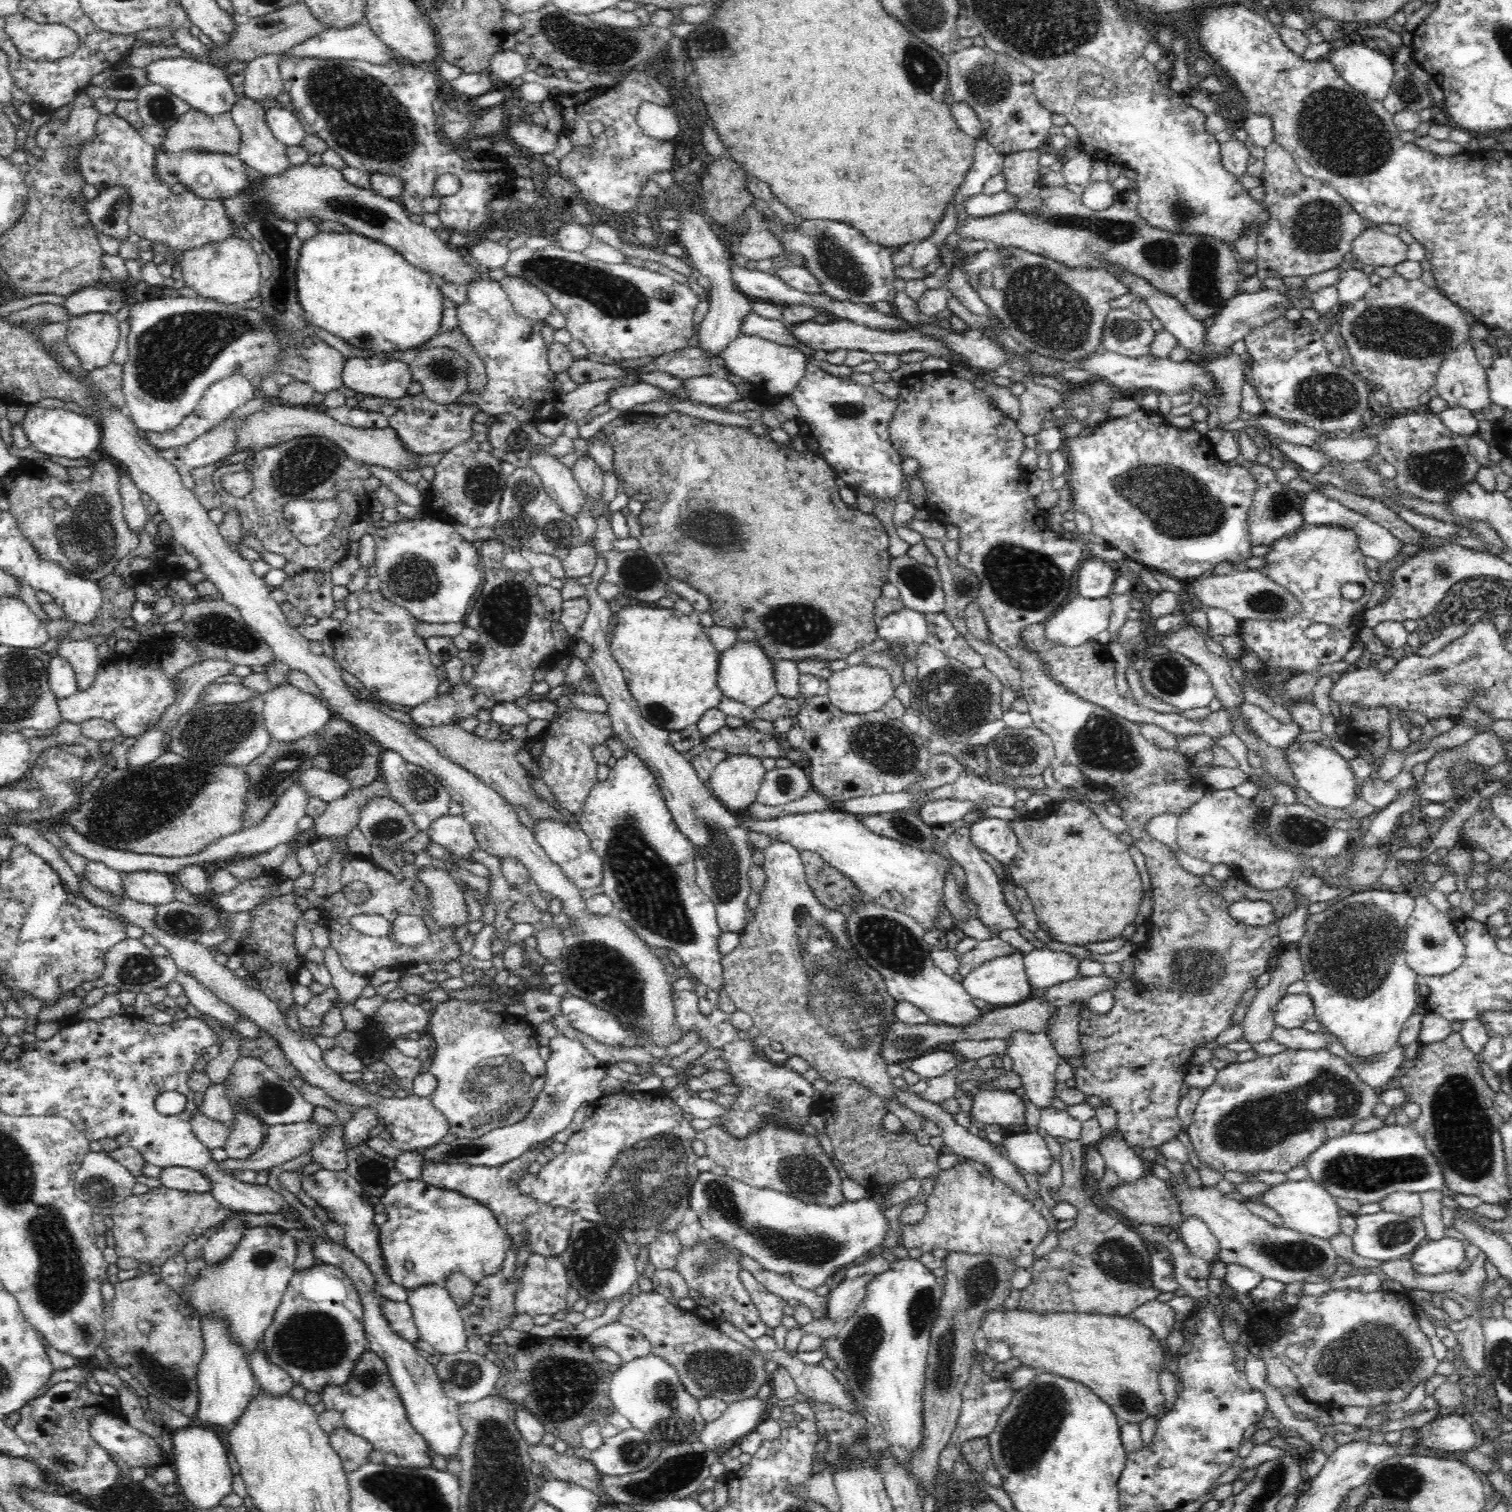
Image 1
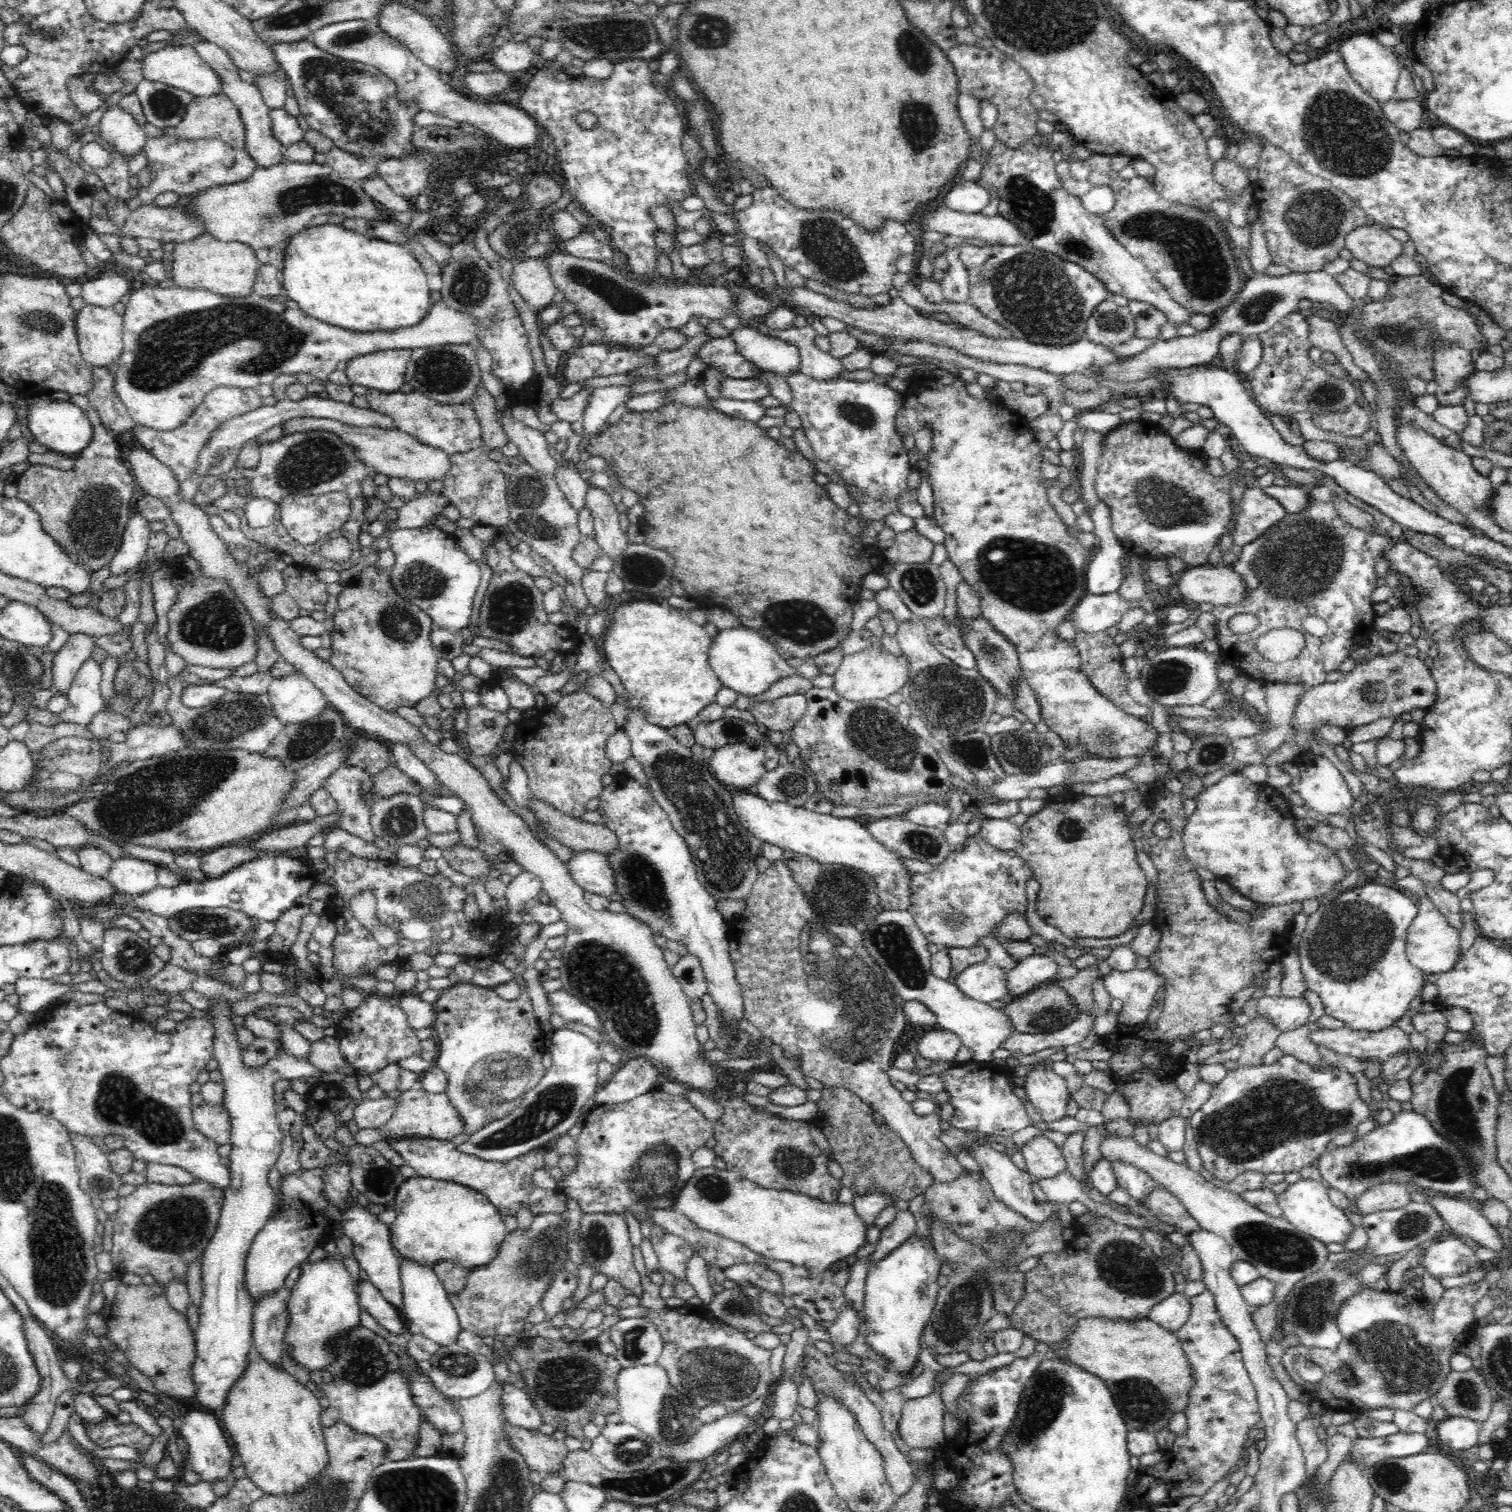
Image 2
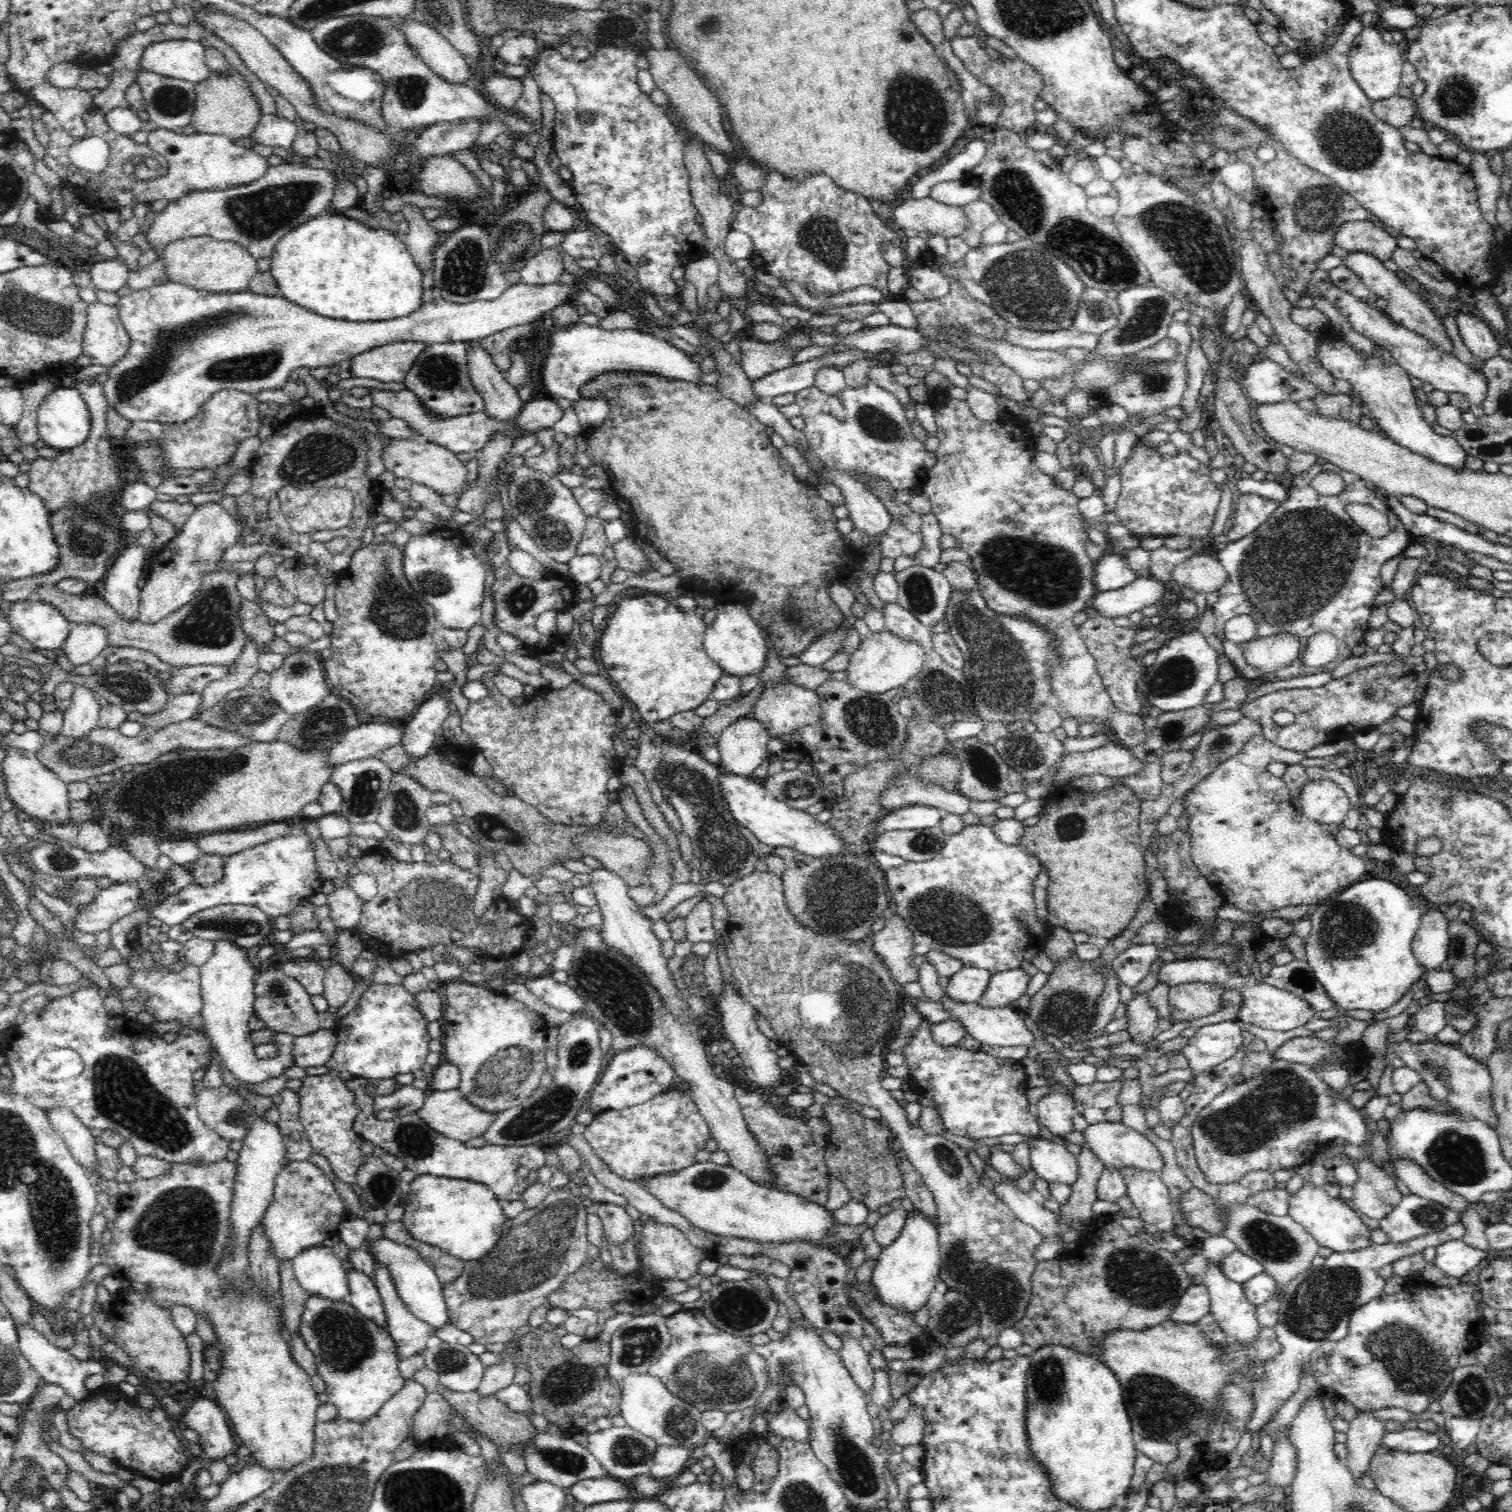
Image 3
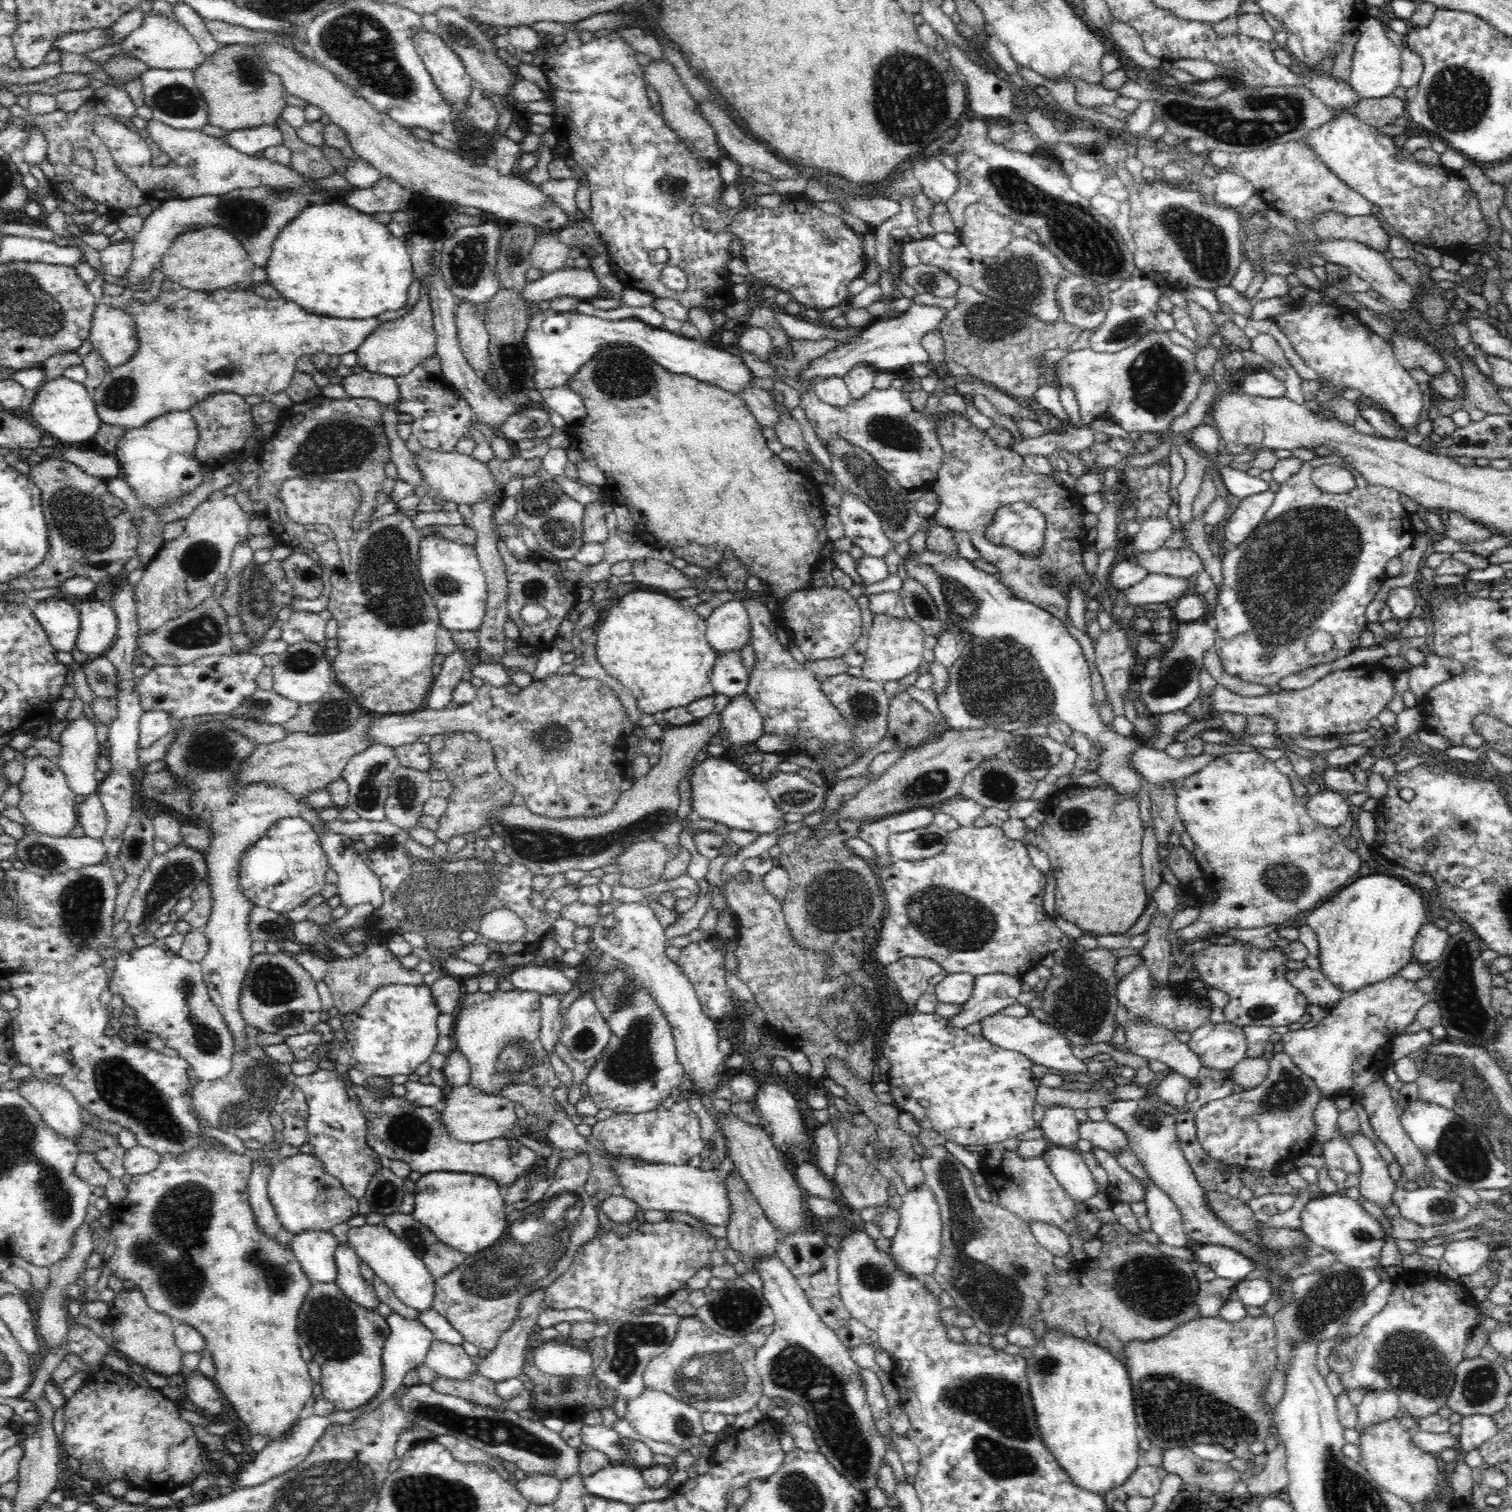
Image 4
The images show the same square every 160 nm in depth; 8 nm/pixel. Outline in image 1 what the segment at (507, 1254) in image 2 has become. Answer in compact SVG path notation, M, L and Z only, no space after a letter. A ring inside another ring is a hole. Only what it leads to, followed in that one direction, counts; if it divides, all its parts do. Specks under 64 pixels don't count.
M524 1266L515 1267L513 1277L509 1281L504 1279L502 1273L495 1272L490 1277L476 1283L470 1302L459 1310L469 1336L481 1337L484 1334L490 1335L496 1330L500 1331L510 1326L512 1316L519 1314L518 1309L514 1307L514 1294L520 1288L520 1280L522 1280L524 1268Z

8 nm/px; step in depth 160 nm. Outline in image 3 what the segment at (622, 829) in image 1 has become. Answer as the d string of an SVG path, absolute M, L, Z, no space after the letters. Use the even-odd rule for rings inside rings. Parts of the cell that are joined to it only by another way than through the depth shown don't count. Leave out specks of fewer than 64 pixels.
M732 988L724 992L724 996L718 1000L720 1014L722 1014L723 1032L726 1032L728 1040L732 1042L738 1052L737 1060L742 1064L746 1078L750 1082L756 1082L760 1088L772 1090L782 1076L782 1068L778 1065L778 1054L772 1049L772 1042L758 1029L754 1017L754 1008L746 1000L738 998Z

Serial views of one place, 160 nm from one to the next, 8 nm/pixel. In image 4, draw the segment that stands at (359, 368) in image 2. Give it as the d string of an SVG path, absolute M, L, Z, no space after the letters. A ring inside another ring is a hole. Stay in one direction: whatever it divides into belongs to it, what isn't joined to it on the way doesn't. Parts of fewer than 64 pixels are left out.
M421 281L418 301L400 318L384 322L374 333L366 337L363 344L355 350L358 363L366 373L398 378L409 374L422 364L422 360L432 358L437 352L437 338L433 327L433 312L428 299L428 283Z

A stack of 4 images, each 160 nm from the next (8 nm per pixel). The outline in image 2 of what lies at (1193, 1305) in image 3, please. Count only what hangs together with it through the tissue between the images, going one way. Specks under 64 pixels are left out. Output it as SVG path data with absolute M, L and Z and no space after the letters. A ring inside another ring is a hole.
M1174 1293L1172 1296L1152 1306L1148 1318L1166 1330L1176 1332L1189 1316L1189 1300L1184 1293Z

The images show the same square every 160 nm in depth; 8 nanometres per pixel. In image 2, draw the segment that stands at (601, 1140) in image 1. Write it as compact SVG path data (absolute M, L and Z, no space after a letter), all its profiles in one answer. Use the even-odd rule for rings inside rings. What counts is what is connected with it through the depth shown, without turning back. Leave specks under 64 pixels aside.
M660 1089L648 1091L646 1094L628 1099L626 1102L596 1105L583 1116L583 1127L580 1136L578 1136L578 1150L582 1152L582 1158L578 1160L578 1168L576 1168L574 1174L568 1174L568 1176L566 1176L566 1180L560 1184L560 1188L562 1188L562 1192L566 1192L568 1196L572 1196L572 1198L580 1204L582 1212L586 1212L586 1214L616 1213L619 1215L622 1214L624 1210L630 1208L630 1210L638 1216L638 1220L644 1220L642 1210L646 1210L646 1208L654 1208L654 1210L672 1209L674 1208L674 1202L676 1202L676 1196L678 1196L683 1186L690 1180L697 1169L696 1165L693 1164L691 1156L694 1154L694 1151L705 1147L706 1142L712 1139L711 1131L714 1124L716 1124L716 1121L706 1119L706 1117L702 1115L702 1112L696 1109L696 1107L690 1104L690 1101L686 1100L684 1097L671 1095Z

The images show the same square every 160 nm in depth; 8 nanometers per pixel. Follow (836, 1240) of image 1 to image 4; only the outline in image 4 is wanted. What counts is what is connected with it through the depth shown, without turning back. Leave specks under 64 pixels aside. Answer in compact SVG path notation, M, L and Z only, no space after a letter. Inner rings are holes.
M609 1156L611 1167L618 1174L620 1194L632 1199L639 1210L661 1210L665 1212L687 1212L704 1224L728 1226L732 1217L732 1202L728 1178L734 1172L732 1160L726 1158L721 1162L719 1171L702 1170L688 1164L654 1165L640 1160L615 1160Z

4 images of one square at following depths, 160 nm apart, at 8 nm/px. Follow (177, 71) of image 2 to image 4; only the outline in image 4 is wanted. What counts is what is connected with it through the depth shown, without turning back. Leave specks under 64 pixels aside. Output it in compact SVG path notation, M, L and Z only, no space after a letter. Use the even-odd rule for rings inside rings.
M153 9L144 15L142 24L124 40L120 48L129 52L129 56L142 60L151 69L160 70L193 71L203 64L206 57L185 24L160 15Z

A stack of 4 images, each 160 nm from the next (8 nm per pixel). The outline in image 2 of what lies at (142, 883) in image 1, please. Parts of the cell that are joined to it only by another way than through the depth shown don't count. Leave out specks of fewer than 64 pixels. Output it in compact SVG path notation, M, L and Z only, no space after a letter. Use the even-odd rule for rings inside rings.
M129 856L113 860L106 878L116 892L127 896L140 896L159 886L156 863Z

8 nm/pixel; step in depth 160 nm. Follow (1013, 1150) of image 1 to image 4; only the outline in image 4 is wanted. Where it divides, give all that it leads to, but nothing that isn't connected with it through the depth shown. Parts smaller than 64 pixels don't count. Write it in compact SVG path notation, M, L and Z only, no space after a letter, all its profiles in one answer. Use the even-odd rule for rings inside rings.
M1054 1147L1042 1152L1042 1159L1048 1163L1050 1172L1064 1190L1077 1202L1086 1202L1099 1193L1096 1180L1086 1165L1082 1152L1076 1148Z

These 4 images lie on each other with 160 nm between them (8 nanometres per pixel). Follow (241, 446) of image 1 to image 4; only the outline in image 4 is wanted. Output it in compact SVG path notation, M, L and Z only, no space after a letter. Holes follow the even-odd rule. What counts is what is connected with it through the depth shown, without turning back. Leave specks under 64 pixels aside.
M421 449L424 452L418 456L418 466L420 466L423 481L426 482L432 495L456 504L468 504L468 506L476 504L482 498L487 498L491 504L497 506L504 499L502 486L496 484L492 472L484 462L475 460L471 455Z

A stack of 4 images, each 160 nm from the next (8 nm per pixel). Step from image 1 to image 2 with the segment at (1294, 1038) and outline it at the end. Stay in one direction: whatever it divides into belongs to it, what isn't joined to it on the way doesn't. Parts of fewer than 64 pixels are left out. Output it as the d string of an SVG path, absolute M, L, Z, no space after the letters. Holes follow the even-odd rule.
M1398 1025L1378 1033L1360 1032L1345 1027L1312 1030L1308 1037L1314 1044L1326 1046L1334 1052L1380 1063L1402 1050L1407 1052L1407 1056L1412 1054L1410 1038Z

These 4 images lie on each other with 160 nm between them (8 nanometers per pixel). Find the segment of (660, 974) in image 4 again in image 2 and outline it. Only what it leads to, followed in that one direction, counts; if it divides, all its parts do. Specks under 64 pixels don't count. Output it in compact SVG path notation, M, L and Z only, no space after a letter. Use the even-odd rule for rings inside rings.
M580 849L566 864L570 870L571 878L585 892L605 897L612 902L614 892L614 873L610 869L609 859L606 854L599 851Z

